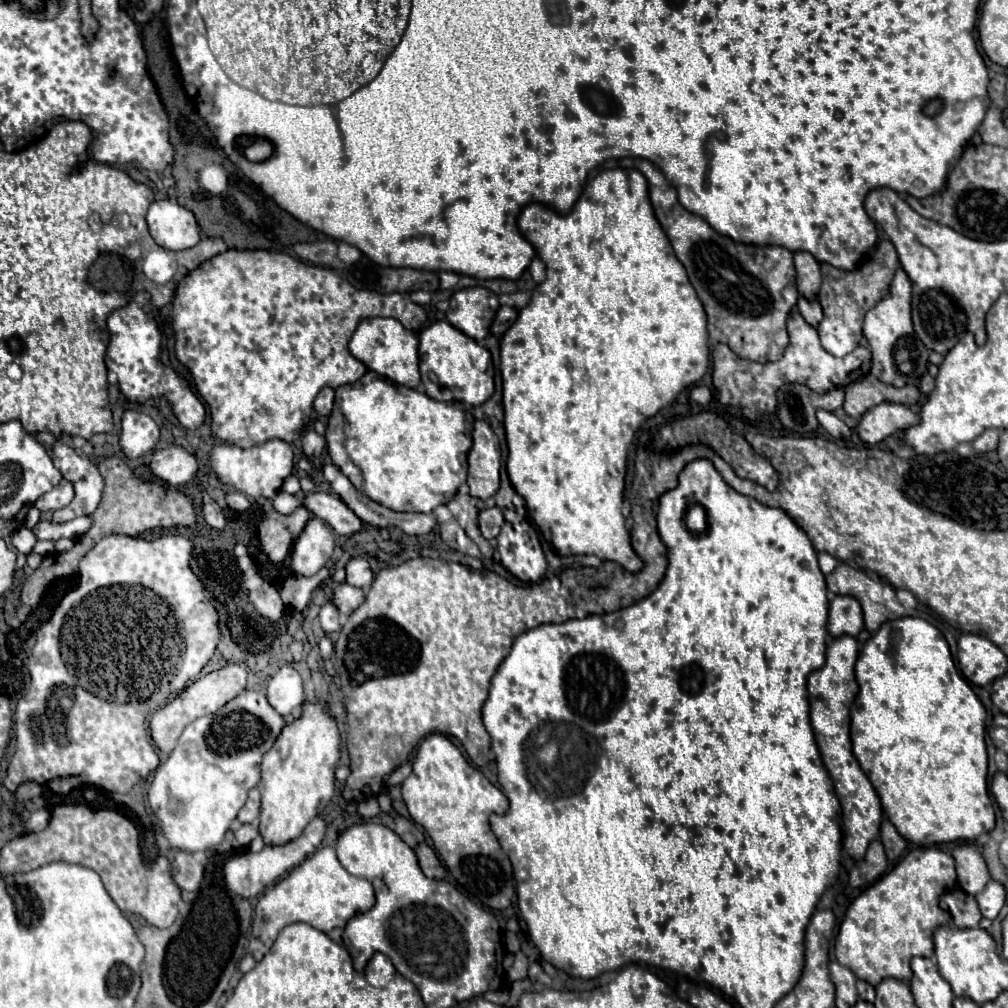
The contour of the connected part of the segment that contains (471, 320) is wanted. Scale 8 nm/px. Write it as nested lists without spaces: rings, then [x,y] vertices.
[[[478,286],[458,290],[450,298],[450,310],[446,312],[446,320],[476,342],[482,342],[488,336],[494,316],[496,310],[490,306],[490,292]]]

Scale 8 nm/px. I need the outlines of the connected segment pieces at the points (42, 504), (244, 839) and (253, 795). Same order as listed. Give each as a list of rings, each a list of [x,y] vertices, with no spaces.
[[[62,480],[56,488],[52,488],[50,492],[46,492],[44,496],[40,496],[40,500],[36,500],[36,508],[40,512],[54,512],[62,506],[66,506],[74,496],[74,490],[72,490],[72,484],[68,480]]]
[[[242,824],[236,832],[234,832],[236,840],[242,844],[242,846],[248,846],[256,836],[258,836],[258,828],[252,826],[252,824]]]
[[[252,788],[248,792],[248,800],[244,804],[244,808],[238,812],[238,820],[240,822],[254,822],[260,816],[260,790]]]

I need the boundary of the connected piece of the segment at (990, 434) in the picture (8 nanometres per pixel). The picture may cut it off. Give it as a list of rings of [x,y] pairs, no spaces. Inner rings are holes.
[[[988,428],[984,430],[972,444],[978,452],[990,452],[990,450],[996,450],[998,446],[998,436],[1000,436],[1000,430],[996,428]]]

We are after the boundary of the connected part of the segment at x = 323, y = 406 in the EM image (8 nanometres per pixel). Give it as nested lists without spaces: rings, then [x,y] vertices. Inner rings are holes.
[[[322,388],[314,400],[314,410],[318,416],[330,416],[334,404],[334,390],[332,388]]]

